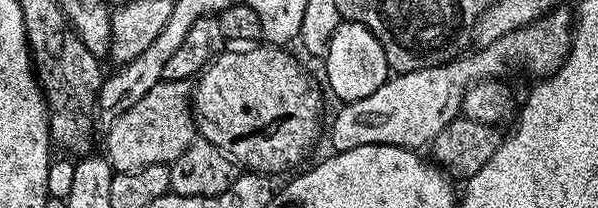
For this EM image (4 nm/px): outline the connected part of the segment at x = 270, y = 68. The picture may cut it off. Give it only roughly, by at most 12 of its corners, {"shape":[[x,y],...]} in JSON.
{"shape":[[286,48],[224,51],[198,78],[200,138],[276,175],[311,148],[313,77]]}

